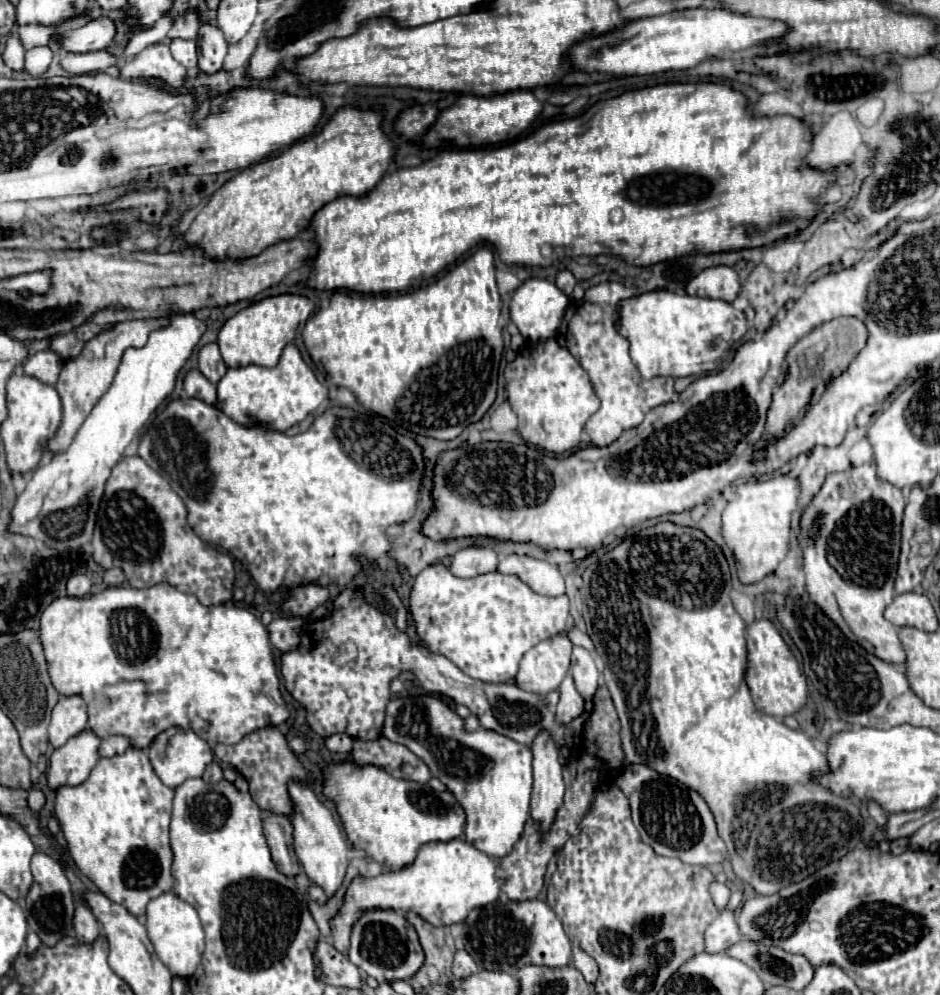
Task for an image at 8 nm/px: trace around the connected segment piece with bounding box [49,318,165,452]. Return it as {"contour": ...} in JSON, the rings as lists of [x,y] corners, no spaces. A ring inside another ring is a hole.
{"contour":[[[149,318],[149,320],[127,320],[127,322],[119,322],[115,324],[109,332],[101,332],[101,336],[95,336],[93,340],[89,340],[81,352],[81,356],[77,356],[75,360],[65,362],[61,374],[59,374],[59,382],[57,392],[61,396],[63,402],[63,420],[61,420],[61,428],[57,430],[57,436],[53,440],[49,440],[49,450],[53,452],[63,452],[75,432],[79,430],[79,426],[83,424],[85,416],[91,412],[93,404],[105,394],[105,390],[109,388],[109,384],[113,382],[113,376],[117,372],[117,366],[121,362],[121,356],[127,348],[141,348],[147,342],[147,336],[153,328],[165,326],[165,318]]]}

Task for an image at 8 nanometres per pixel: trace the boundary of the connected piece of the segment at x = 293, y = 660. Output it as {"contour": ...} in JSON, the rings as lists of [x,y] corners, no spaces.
{"contour":[[[343,590],[335,598],[333,616],[309,622],[301,632],[301,648],[281,656],[285,688],[305,706],[309,726],[323,738],[345,732],[361,740],[375,740],[383,728],[385,706],[391,696],[389,684],[401,670],[413,672],[427,692],[467,706],[485,730],[503,734],[519,744],[531,746],[541,732],[551,734],[559,746],[571,736],[569,726],[555,720],[543,696],[525,692],[515,682],[489,684],[473,680],[445,656],[429,652],[423,644],[411,644],[409,636],[395,628],[391,616],[375,610],[355,590]]]}

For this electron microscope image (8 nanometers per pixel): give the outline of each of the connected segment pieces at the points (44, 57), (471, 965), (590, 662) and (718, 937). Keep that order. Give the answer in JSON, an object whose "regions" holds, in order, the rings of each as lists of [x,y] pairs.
{"regions":[[[[47,46],[31,48],[31,50],[25,52],[25,70],[33,78],[39,78],[39,76],[43,76],[47,72],[51,60],[53,60],[53,52]]],[[[457,950],[455,962],[453,962],[453,976],[461,978],[461,976],[469,976],[477,970],[479,970],[479,964],[471,958],[471,954],[467,950]]],[[[581,646],[573,648],[571,674],[575,678],[575,686],[577,686],[579,694],[585,700],[591,700],[597,686],[599,686],[599,672],[597,672],[597,666],[595,666],[595,660],[593,660],[591,652],[587,652]]],[[[723,910],[717,920],[709,924],[705,930],[705,952],[709,954],[719,954],[725,952],[729,946],[737,944],[741,940],[739,928],[737,928],[737,918],[735,912]]]]}

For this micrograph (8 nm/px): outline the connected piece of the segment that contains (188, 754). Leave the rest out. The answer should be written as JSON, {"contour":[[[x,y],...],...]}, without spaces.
{"contour":[[[169,728],[163,734],[159,734],[155,738],[155,742],[151,744],[151,748],[149,748],[149,760],[151,760],[157,776],[161,778],[161,782],[167,784],[169,788],[177,788],[177,786],[181,786],[189,778],[201,778],[203,772],[205,772],[205,768],[215,760],[215,752],[193,730]]]}

